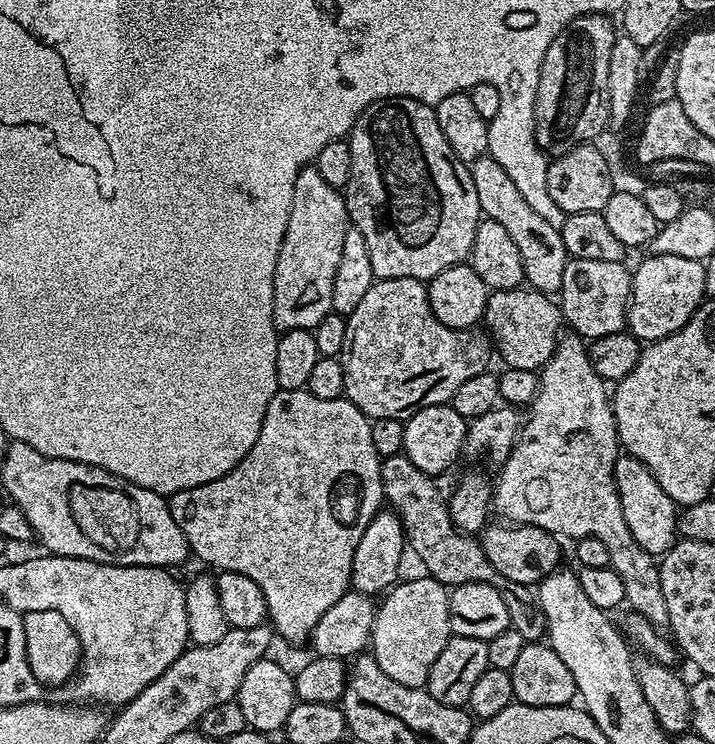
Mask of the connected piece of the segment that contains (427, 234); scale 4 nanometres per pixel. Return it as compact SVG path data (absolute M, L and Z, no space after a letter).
M405 96L375 100L356 119L346 139L350 146L350 182L342 195L349 221L366 238L376 280L414 278L427 282L442 274L442 270L465 263L471 257L474 234L482 219L478 193L474 190L471 167L450 150L433 105Z

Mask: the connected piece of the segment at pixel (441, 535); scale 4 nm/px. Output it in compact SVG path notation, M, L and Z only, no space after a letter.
M406 455L385 456L380 462L380 477L384 487L384 499L387 507L401 520L404 528L404 539L410 552L424 563L423 571L433 576L445 586L455 586L466 582L482 582L492 584L502 594L502 602L506 602L508 623L518 634L522 634L525 642L540 642L545 639L548 627L546 618L537 604L533 589L526 584L510 582L510 578L502 578L490 566L490 558L486 558L484 548L475 535L460 532L448 517L448 502L445 493L440 493L437 481L427 476Z

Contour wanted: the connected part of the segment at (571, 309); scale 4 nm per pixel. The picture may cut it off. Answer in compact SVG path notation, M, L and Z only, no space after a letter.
M569 259L562 274L558 305L565 325L575 335L591 342L625 331L628 306L632 302L632 272L624 262L590 262Z

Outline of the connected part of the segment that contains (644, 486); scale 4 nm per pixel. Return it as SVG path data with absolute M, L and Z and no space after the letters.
M627 454L617 455L614 466L614 482L618 498L622 502L622 514L626 517L626 526L634 534L634 542L642 546L651 556L663 558L678 539L678 506L668 497L666 490L658 486L654 474L638 458Z

